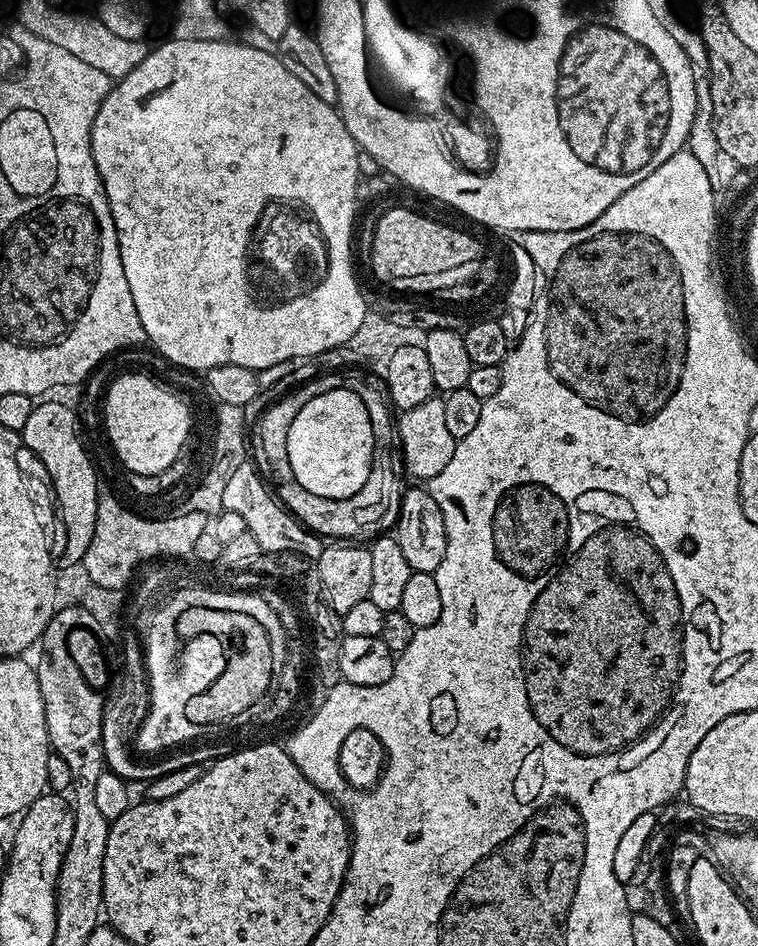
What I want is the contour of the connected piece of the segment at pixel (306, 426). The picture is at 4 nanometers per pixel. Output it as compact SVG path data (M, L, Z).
M345 386L312 398L312 404L300 412L300 420L290 422L286 447L289 451L293 480L322 498L349 499L366 486L372 469L372 427L370 414Z

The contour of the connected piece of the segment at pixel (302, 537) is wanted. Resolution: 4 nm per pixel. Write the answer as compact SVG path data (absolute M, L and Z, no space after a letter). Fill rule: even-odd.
M243 462L235 465L226 478L226 486L222 497L223 511L239 514L246 522L248 532L258 538L258 546L262 546L265 554L275 554L278 551L294 551L306 555L311 560L317 560L326 547L325 541L296 520L295 516L281 504L274 495L273 489L264 485L262 477L256 473L254 465Z

